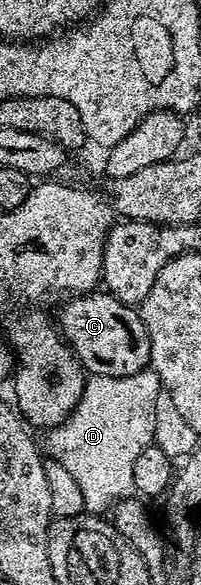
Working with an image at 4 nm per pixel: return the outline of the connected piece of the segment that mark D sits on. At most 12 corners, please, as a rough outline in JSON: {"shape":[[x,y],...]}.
{"shape":[[159,375],[91,376],[45,452],[87,514],[135,492]]}

